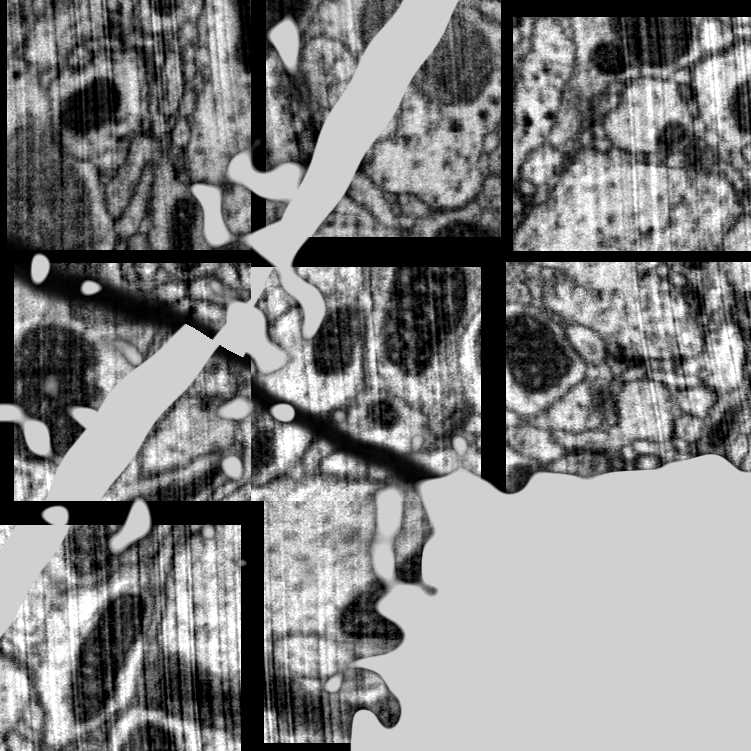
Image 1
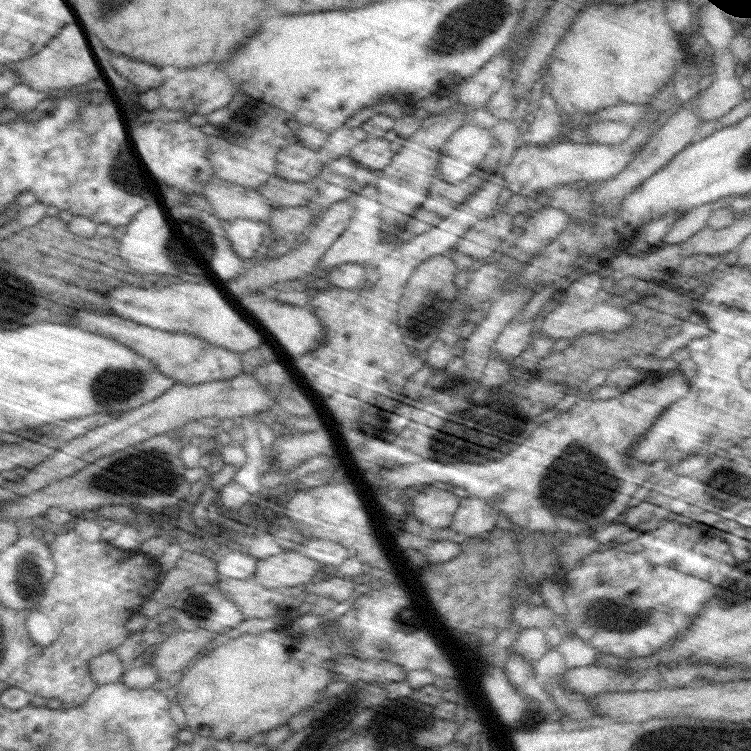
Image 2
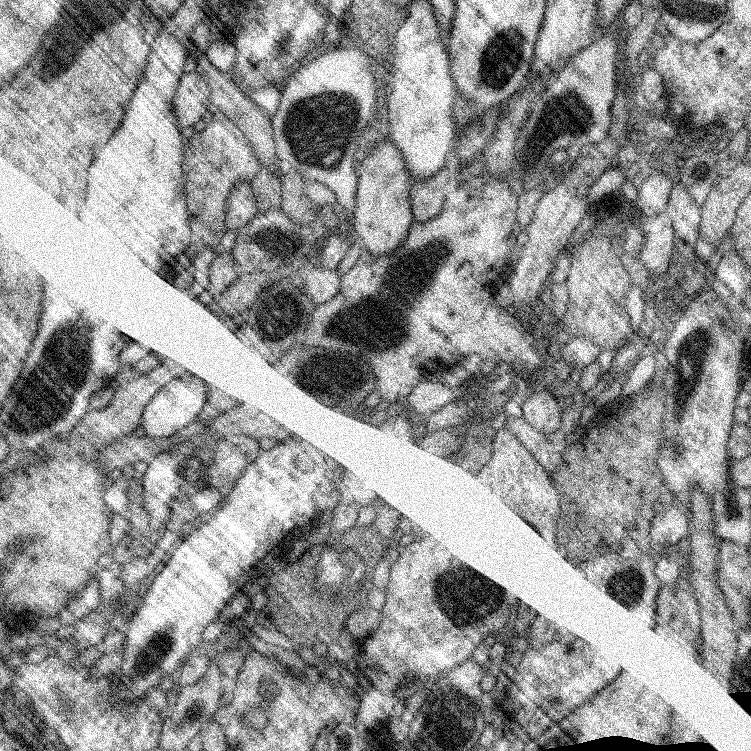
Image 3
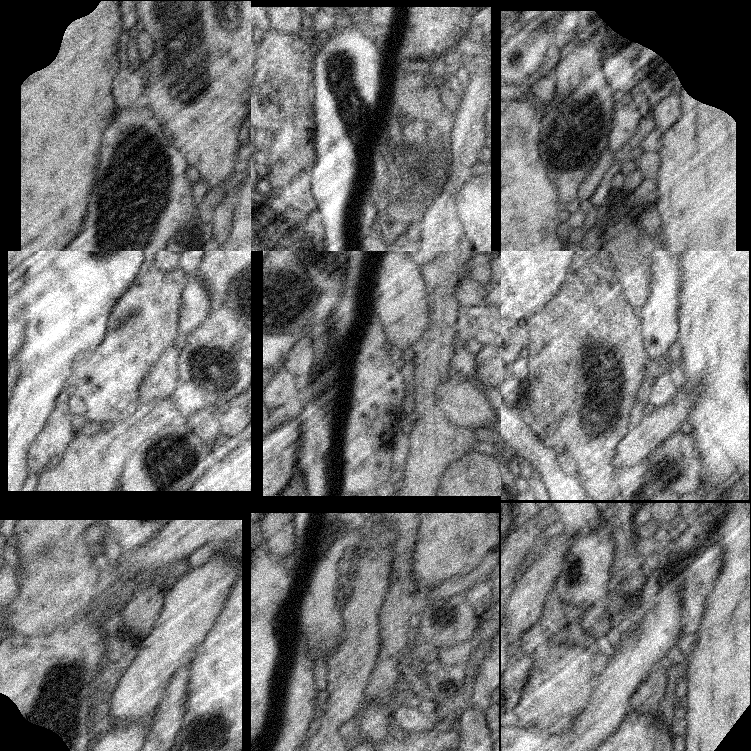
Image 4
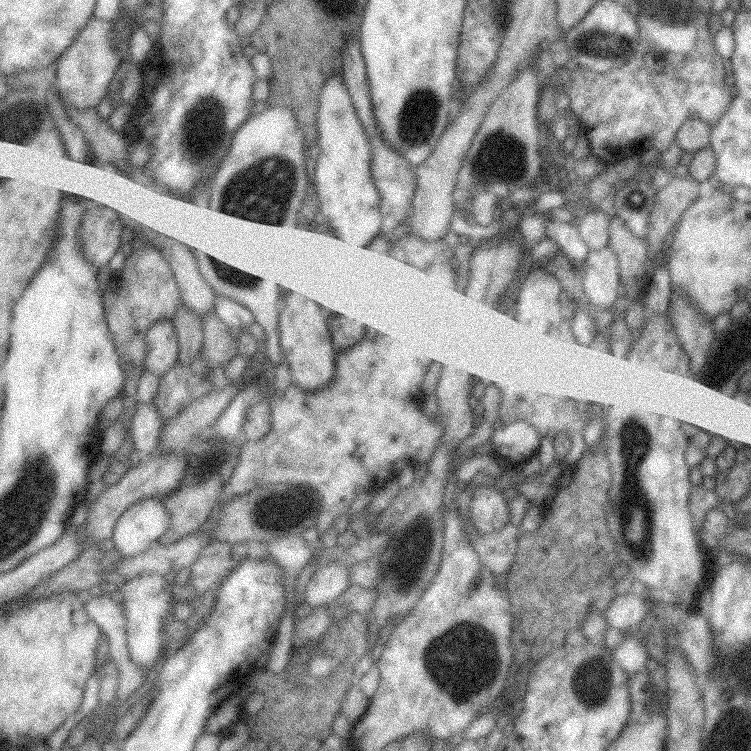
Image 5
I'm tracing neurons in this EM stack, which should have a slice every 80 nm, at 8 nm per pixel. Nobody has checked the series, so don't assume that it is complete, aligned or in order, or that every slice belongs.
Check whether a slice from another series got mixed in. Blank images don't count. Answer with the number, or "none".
1

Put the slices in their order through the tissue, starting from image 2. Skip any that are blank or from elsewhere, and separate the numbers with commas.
2, 5, 3, 4

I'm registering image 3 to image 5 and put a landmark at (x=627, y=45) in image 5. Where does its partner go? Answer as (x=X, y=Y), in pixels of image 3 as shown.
(x=712, y=16)

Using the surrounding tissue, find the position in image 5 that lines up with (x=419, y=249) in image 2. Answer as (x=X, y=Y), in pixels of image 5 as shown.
(x=229, y=498)

